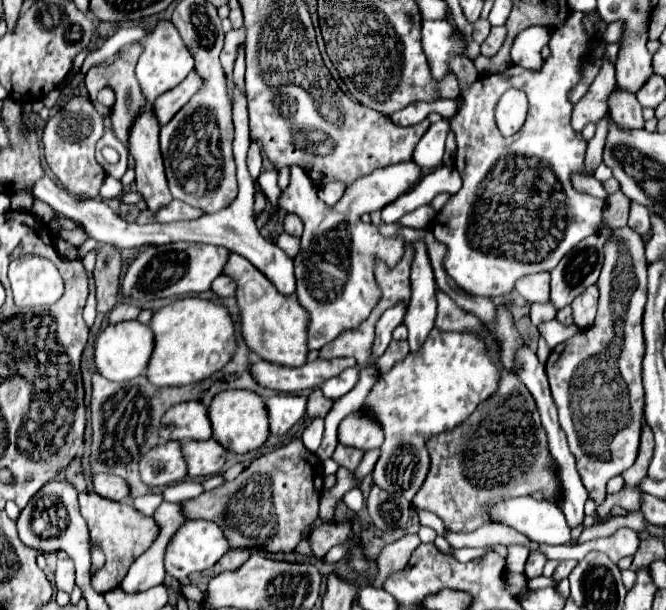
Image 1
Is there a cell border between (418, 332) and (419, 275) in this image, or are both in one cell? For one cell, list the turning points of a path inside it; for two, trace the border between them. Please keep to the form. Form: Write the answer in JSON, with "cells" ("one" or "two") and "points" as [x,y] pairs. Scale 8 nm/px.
{"cells":"one","points":[[425,313]]}

